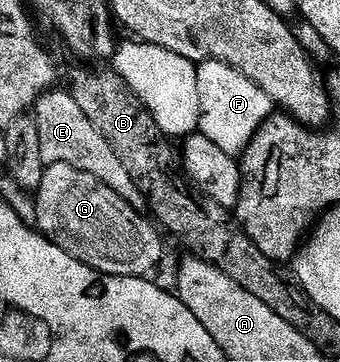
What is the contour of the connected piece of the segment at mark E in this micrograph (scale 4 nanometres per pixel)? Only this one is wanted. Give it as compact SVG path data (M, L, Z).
M51 90L43 92L34 103L32 115L36 122L36 131L40 137L40 158L47 166L51 164L63 164L72 166L84 174L92 174L92 178L100 178L104 186L116 190L120 198L124 198L136 209L146 208L146 199L136 190L136 182L132 182L132 177L128 175L128 170L120 163L120 158L116 158L112 146L104 142L104 137L98 133L96 126L88 122L84 110L76 106L76 100L72 98L69 91Z

